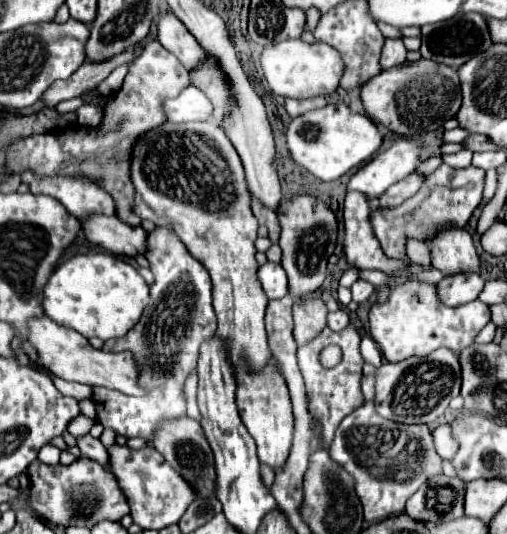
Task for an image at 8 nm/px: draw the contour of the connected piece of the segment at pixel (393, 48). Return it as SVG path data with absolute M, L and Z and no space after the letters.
M386 38L384 48L382 48L382 56L380 56L380 66L382 70L400 66L406 62L406 48L402 44L400 38Z

